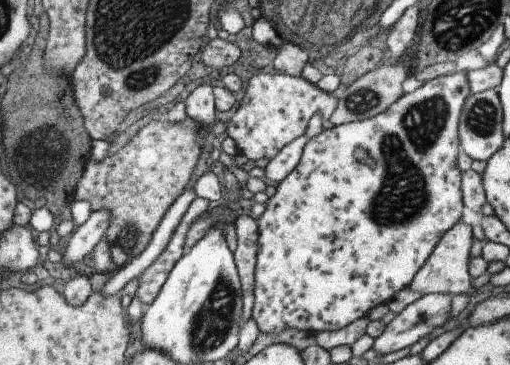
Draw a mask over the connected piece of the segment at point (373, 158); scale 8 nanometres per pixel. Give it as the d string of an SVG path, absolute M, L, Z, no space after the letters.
M467 71L441 75L427 81L414 92L402 95L384 112L369 119L323 129L306 143L296 168L276 184L276 193L267 200L265 212L257 218L259 247L255 266L255 303L249 315L257 322L260 331L276 334L286 328L296 328L318 334L324 330L340 330L352 324L354 320L367 316L369 310L375 306L389 303L400 290L410 286L442 235L461 220L465 204L461 189L462 172L457 165L457 158L462 152L459 143L459 116L464 101L471 93Z

